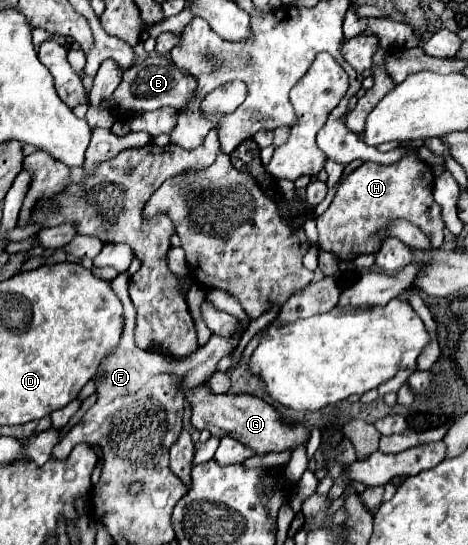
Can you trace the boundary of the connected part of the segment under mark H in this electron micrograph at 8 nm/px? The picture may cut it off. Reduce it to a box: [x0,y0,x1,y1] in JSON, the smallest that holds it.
[317,145,445,261]

